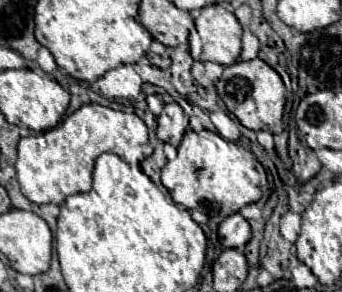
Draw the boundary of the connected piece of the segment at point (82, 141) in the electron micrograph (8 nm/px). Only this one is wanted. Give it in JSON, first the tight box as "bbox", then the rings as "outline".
{"bbox":[16,103,152,205],"outline":[[[90,103],[82,105],[72,115],[66,115],[54,129],[22,137],[16,160],[20,189],[32,203],[62,205],[68,195],[92,189],[94,161],[102,153],[114,153],[132,169],[140,169],[140,163],[152,155],[144,121],[138,115]]]}

